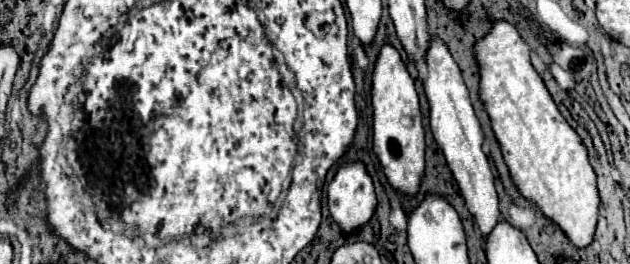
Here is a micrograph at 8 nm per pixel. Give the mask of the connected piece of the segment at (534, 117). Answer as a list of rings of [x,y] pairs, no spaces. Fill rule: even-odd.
[[[490,20],[488,32],[472,46],[480,72],[480,100],[490,116],[510,178],[518,192],[534,202],[544,218],[560,226],[576,248],[594,242],[600,194],[588,150],[554,104],[530,62],[530,48],[506,20]]]

